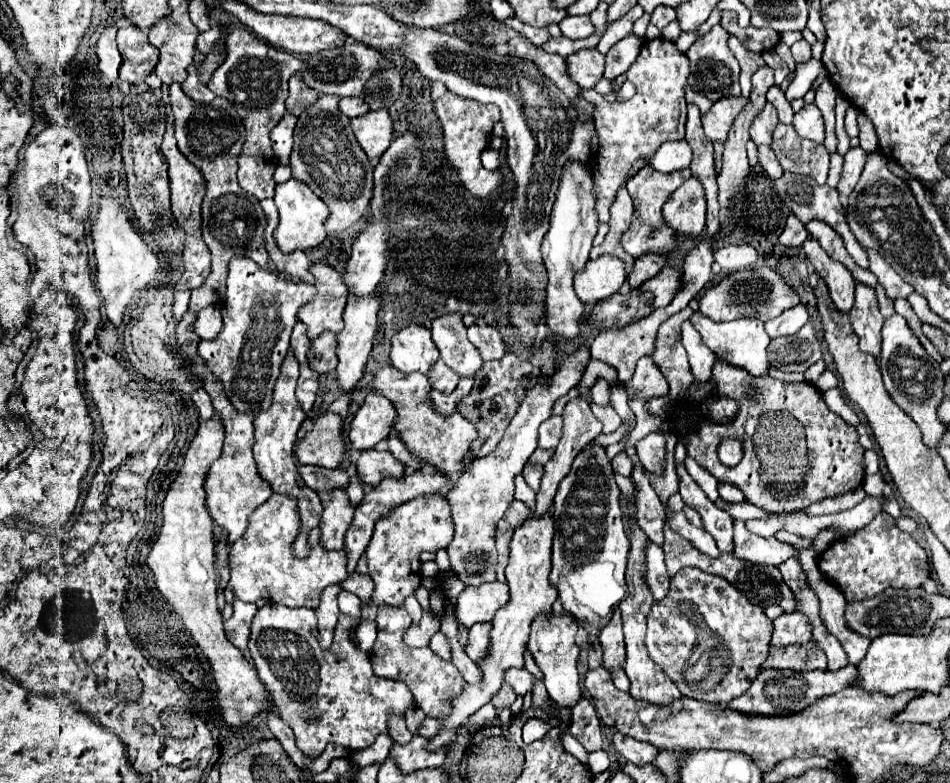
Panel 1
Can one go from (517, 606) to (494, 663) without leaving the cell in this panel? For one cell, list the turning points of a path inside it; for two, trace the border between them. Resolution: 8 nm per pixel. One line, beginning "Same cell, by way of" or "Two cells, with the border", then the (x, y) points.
Same cell, by way of (507, 635)

